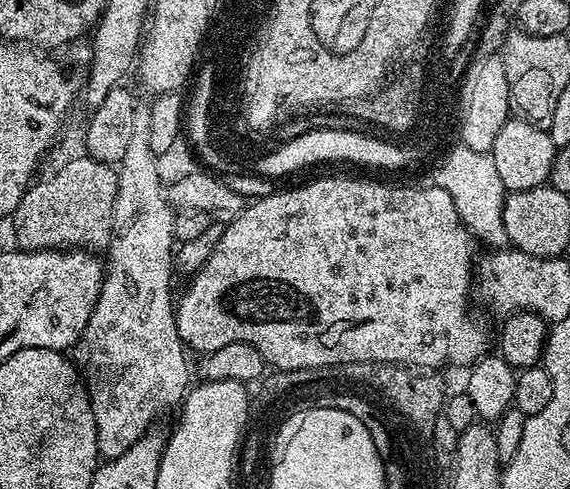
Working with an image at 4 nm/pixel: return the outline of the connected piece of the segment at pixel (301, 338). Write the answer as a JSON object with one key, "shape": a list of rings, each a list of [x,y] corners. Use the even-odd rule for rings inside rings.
{"shape":[[[324,177],[321,181],[312,181],[309,185],[298,186],[297,189],[284,189],[281,193],[272,193],[269,197],[264,197],[261,201],[254,202],[253,205],[251,202],[238,219],[229,221],[224,225],[224,234],[214,247],[214,255],[210,255],[210,259],[205,265],[191,274],[190,280],[183,286],[184,294],[181,297],[179,294],[178,300],[175,302],[174,312],[178,335],[185,346],[193,354],[196,352],[196,355],[213,353],[218,351],[218,347],[226,347],[226,343],[250,343],[262,355],[272,358],[272,361],[282,366],[319,365],[329,361],[337,361],[339,365],[346,365],[369,361],[399,367],[415,367],[420,371],[440,371],[436,369],[442,368],[443,365],[471,367],[489,352],[487,331],[468,314],[468,296],[471,293],[473,296],[474,293],[474,262],[477,260],[476,249],[472,244],[474,244],[474,238],[469,233],[468,228],[465,227],[464,220],[458,215],[458,211],[454,207],[454,201],[450,199],[450,195],[446,195],[446,191],[435,187],[429,187],[429,189],[407,189],[404,185],[383,185],[380,181],[363,181],[360,177]]]}

